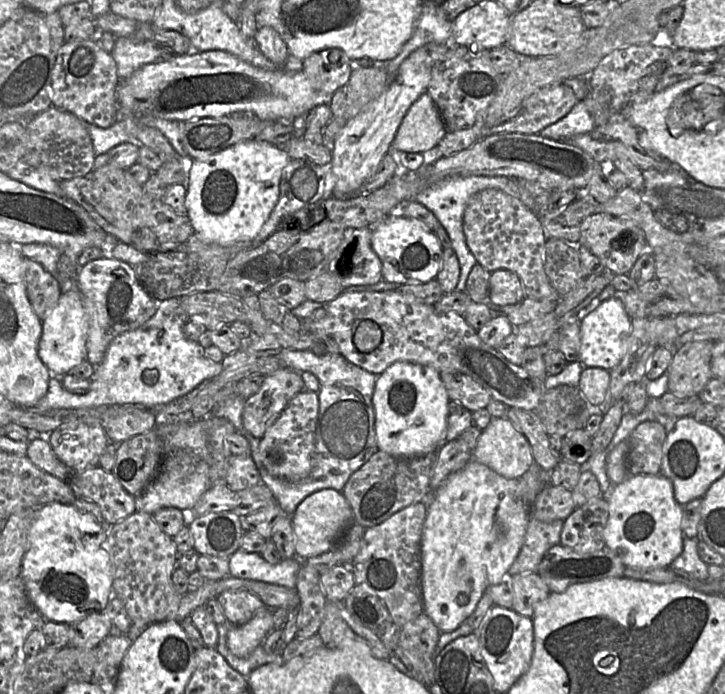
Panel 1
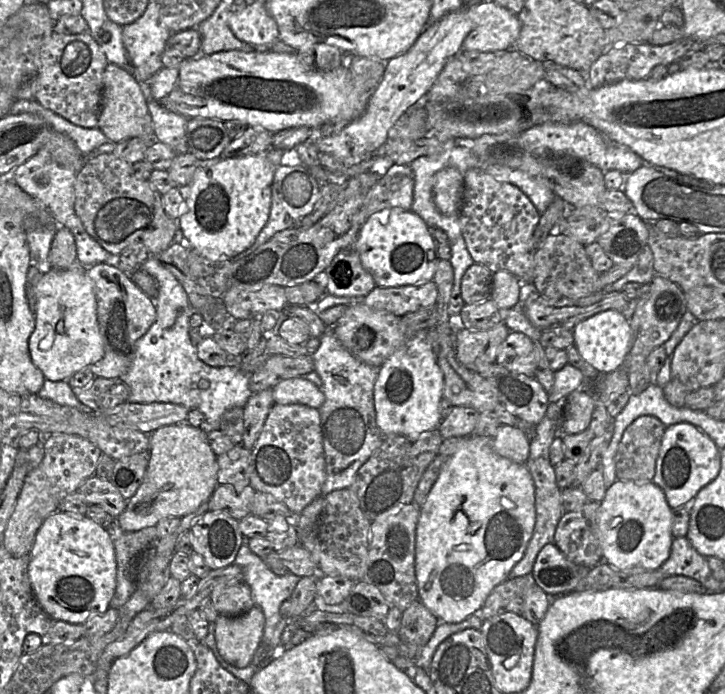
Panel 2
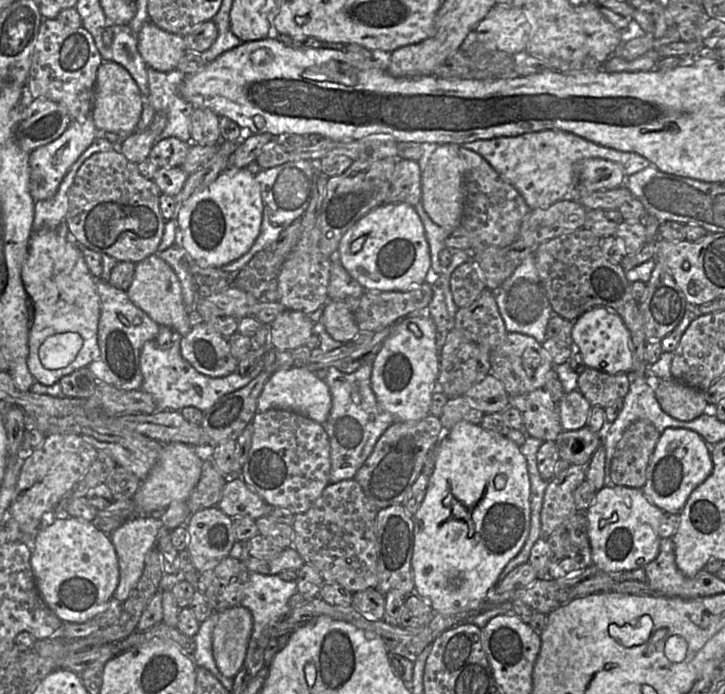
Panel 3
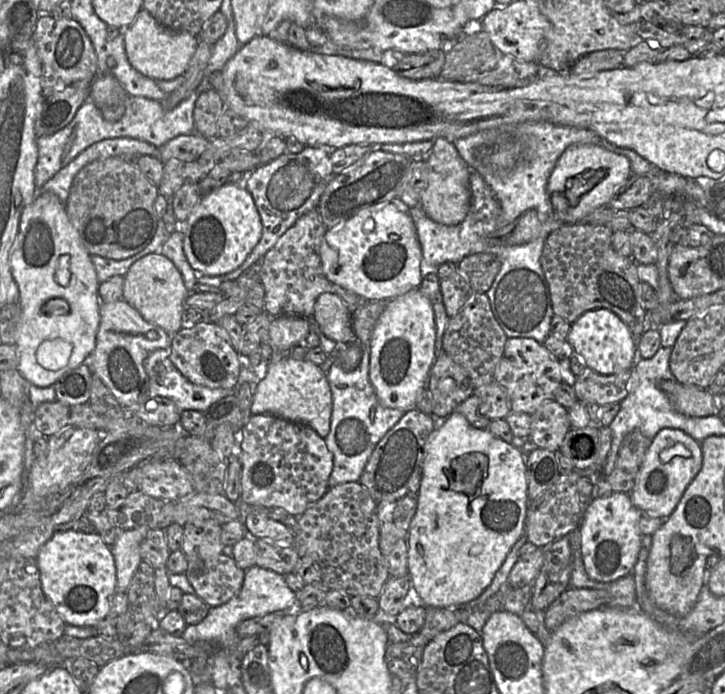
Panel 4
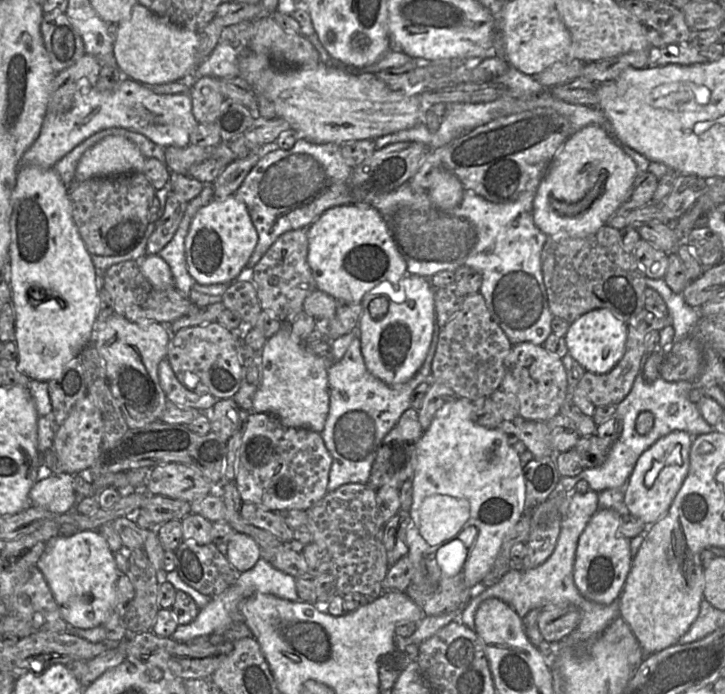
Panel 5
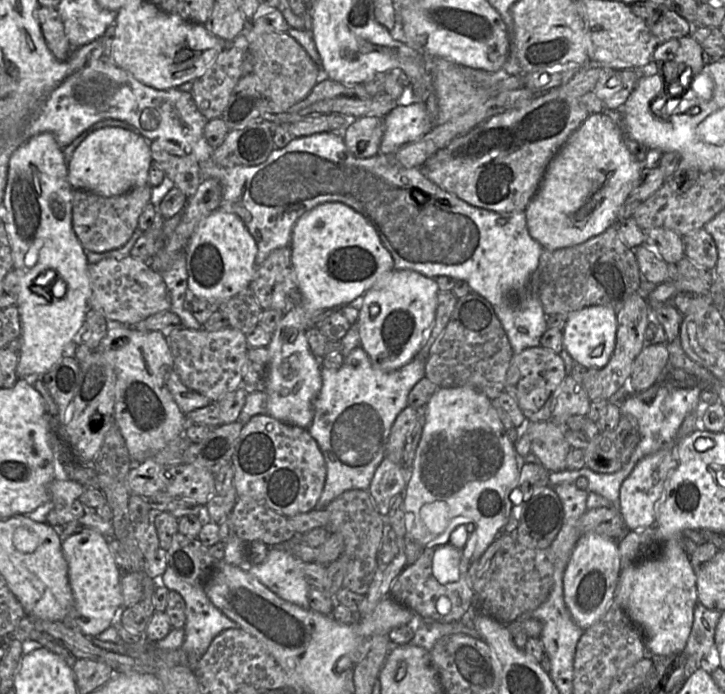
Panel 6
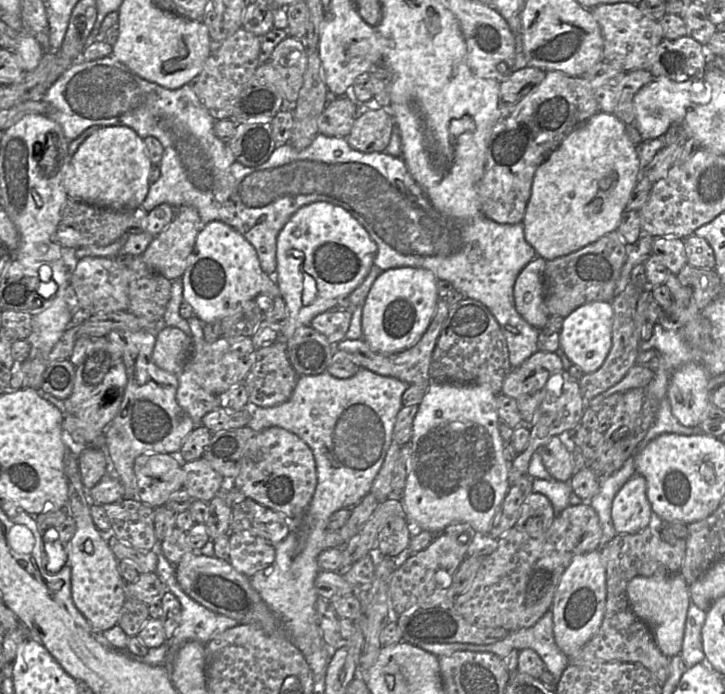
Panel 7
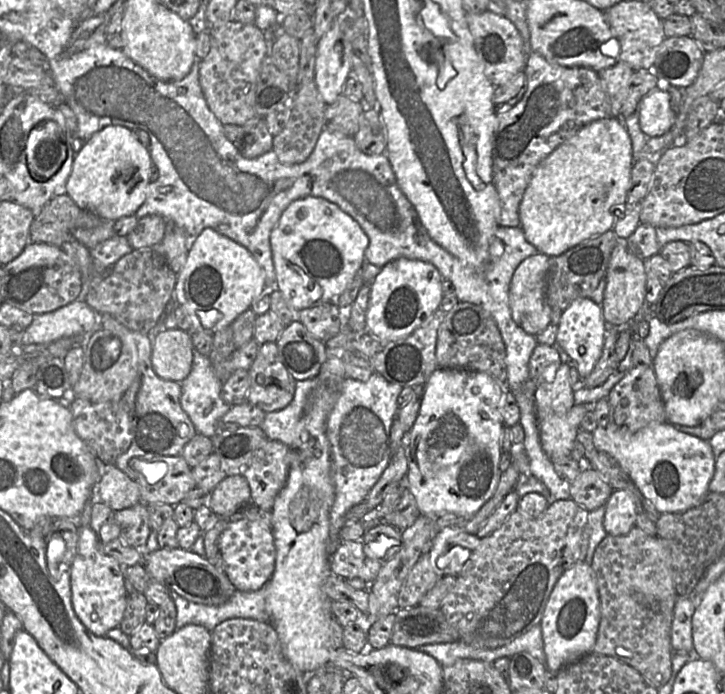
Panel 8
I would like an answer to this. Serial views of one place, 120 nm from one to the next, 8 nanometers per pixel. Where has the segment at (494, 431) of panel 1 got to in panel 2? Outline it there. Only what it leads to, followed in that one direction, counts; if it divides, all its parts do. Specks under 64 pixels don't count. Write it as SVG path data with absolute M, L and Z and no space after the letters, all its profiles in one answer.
M501 425L493 438L493 448L500 456L516 463L526 464L530 452L530 440L516 426Z

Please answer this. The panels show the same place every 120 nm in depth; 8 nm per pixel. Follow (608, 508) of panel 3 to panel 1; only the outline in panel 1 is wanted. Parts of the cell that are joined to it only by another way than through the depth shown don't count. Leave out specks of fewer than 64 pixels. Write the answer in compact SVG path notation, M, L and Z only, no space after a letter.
M662 474L656 475L635 475L629 476L622 483L613 485L610 497L608 498L609 504L609 518L604 531L605 544L608 548L616 552L622 559L626 567L633 568L661 568L671 565L673 560L677 558L683 551L684 534L682 530L683 506L679 504L674 497L673 482Z

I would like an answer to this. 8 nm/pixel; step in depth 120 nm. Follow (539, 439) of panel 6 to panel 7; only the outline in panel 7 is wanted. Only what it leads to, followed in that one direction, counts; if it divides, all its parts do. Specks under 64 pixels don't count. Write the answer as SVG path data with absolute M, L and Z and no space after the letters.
M559 435L553 436L536 451L540 453L543 464L553 479L569 482L574 474L572 453L567 450Z

